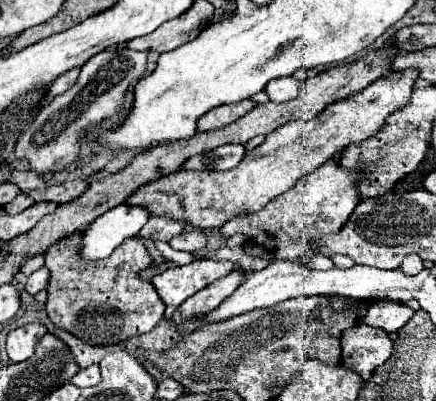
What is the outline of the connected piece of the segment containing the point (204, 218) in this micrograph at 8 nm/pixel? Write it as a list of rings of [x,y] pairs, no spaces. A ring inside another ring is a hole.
[[[408,68],[408,70],[392,70],[388,76],[382,76],[378,80],[374,80],[372,84],[368,84],[364,90],[350,94],[348,98],[342,98],[330,106],[326,106],[322,110],[322,114],[318,114],[312,120],[292,120],[284,126],[280,126],[278,130],[270,132],[266,136],[266,140],[256,146],[254,150],[250,150],[244,160],[230,170],[224,172],[186,172],[186,170],[178,170],[170,176],[162,176],[146,186],[142,186],[130,200],[138,200],[146,202],[146,210],[150,212],[150,216],[164,216],[170,220],[184,220],[184,224],[206,230],[206,228],[220,228],[224,222],[232,220],[234,216],[244,216],[244,214],[254,214],[258,210],[262,210],[270,200],[274,200],[276,196],[288,192],[290,188],[294,188],[294,184],[302,178],[306,178],[310,172],[314,172],[316,168],[320,168],[326,160],[340,156],[342,150],[346,150],[350,144],[358,144],[362,140],[368,140],[370,136],[374,136],[384,124],[386,118],[404,108],[410,102],[414,84],[418,80],[418,68]]]

